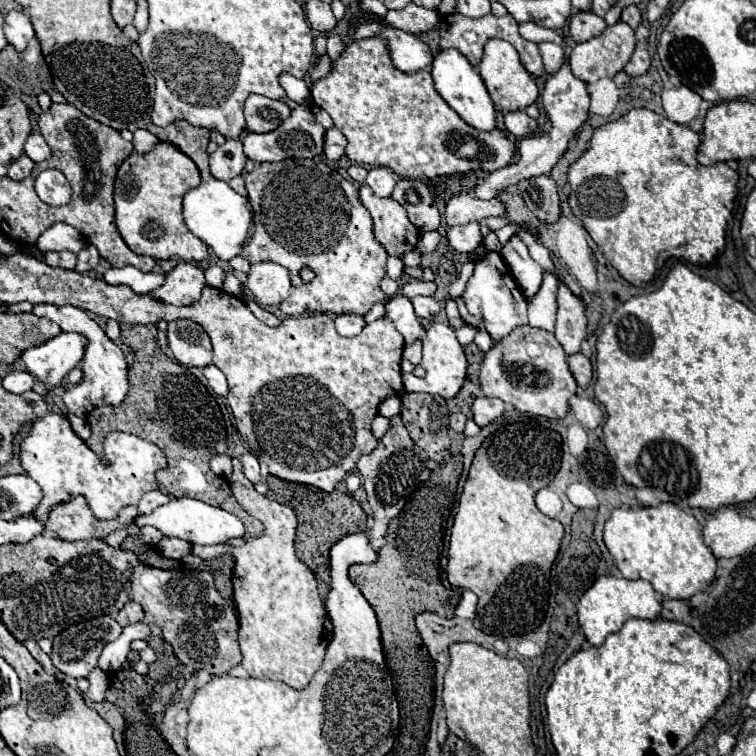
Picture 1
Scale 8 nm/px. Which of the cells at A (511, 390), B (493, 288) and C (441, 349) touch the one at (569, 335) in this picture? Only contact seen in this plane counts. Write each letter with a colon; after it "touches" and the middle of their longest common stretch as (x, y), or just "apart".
A: touches (559, 344)
B: apart
C: apart

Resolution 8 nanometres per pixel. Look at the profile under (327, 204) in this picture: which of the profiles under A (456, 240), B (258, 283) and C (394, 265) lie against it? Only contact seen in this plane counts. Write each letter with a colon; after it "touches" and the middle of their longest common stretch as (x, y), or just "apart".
A: apart
B: touches (287, 272)
C: touches (385, 266)

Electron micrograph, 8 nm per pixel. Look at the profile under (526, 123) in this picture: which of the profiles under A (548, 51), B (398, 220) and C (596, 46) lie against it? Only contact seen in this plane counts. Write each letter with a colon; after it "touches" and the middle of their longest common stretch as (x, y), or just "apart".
A: apart
B: apart
C: apart

